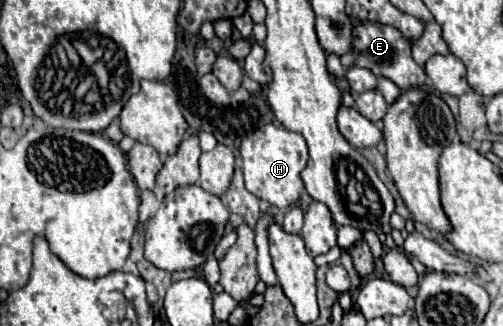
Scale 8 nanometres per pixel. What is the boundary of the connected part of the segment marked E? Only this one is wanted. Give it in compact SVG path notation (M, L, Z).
M359 22L355 26L355 48L353 54L357 58L355 66L361 68L369 68L373 70L377 76L385 76L389 80L393 80L397 86L401 86L401 90L411 90L425 84L427 74L421 66L417 66L417 62L411 56L411 46L403 40L403 36L399 34L397 28L393 26L381 26L375 22Z

